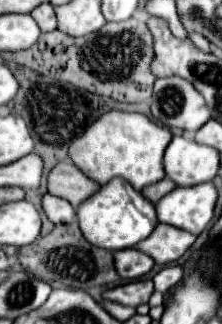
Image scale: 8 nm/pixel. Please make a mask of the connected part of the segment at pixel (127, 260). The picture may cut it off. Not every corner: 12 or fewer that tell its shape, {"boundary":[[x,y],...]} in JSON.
{"boundary":[[137,249],[115,251],[123,279],[147,275],[155,261]]}

